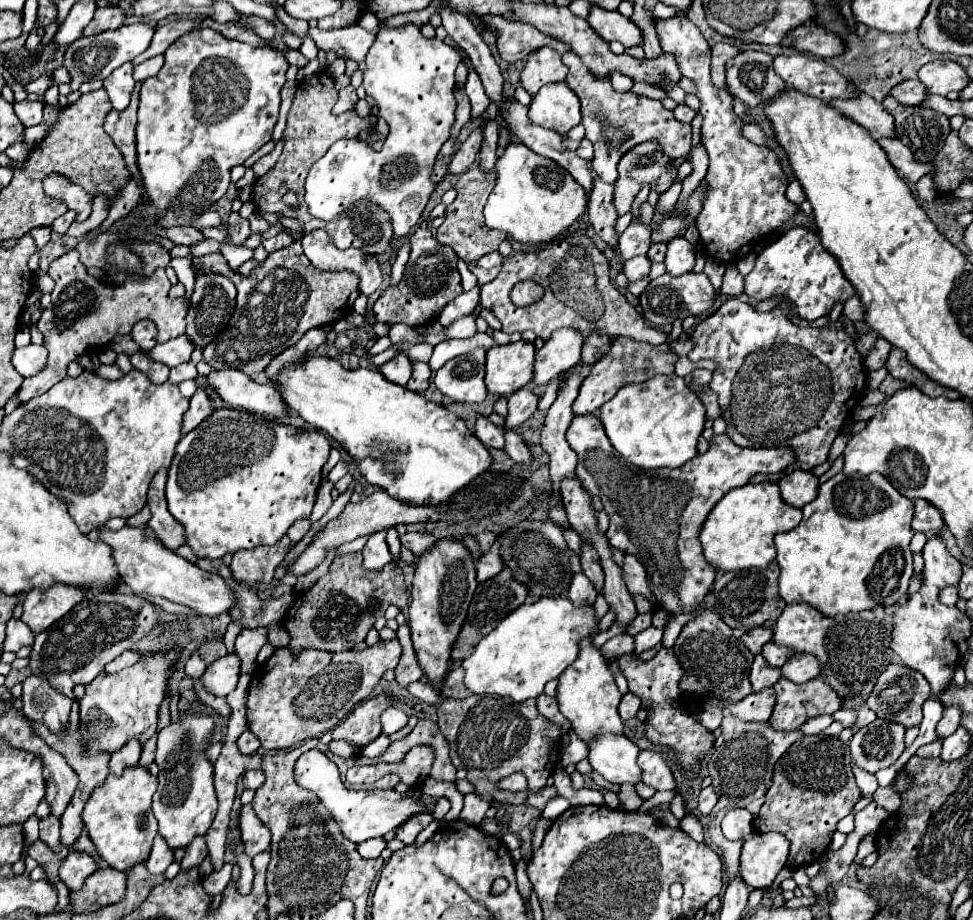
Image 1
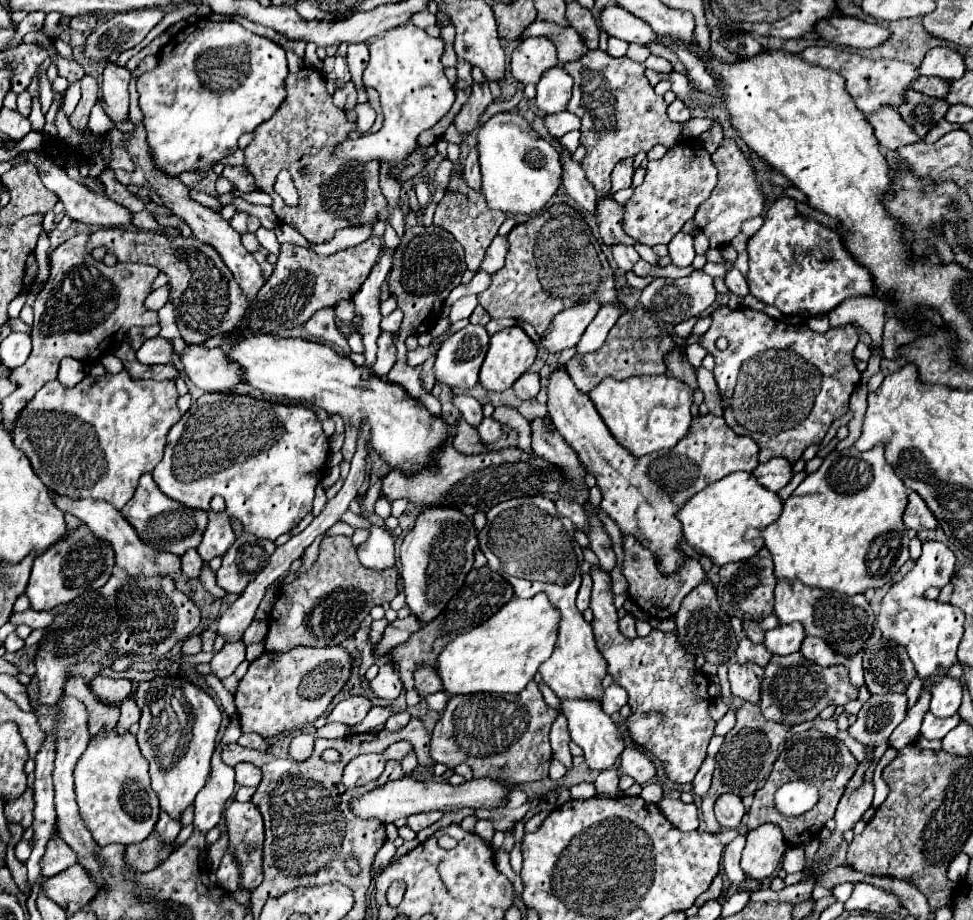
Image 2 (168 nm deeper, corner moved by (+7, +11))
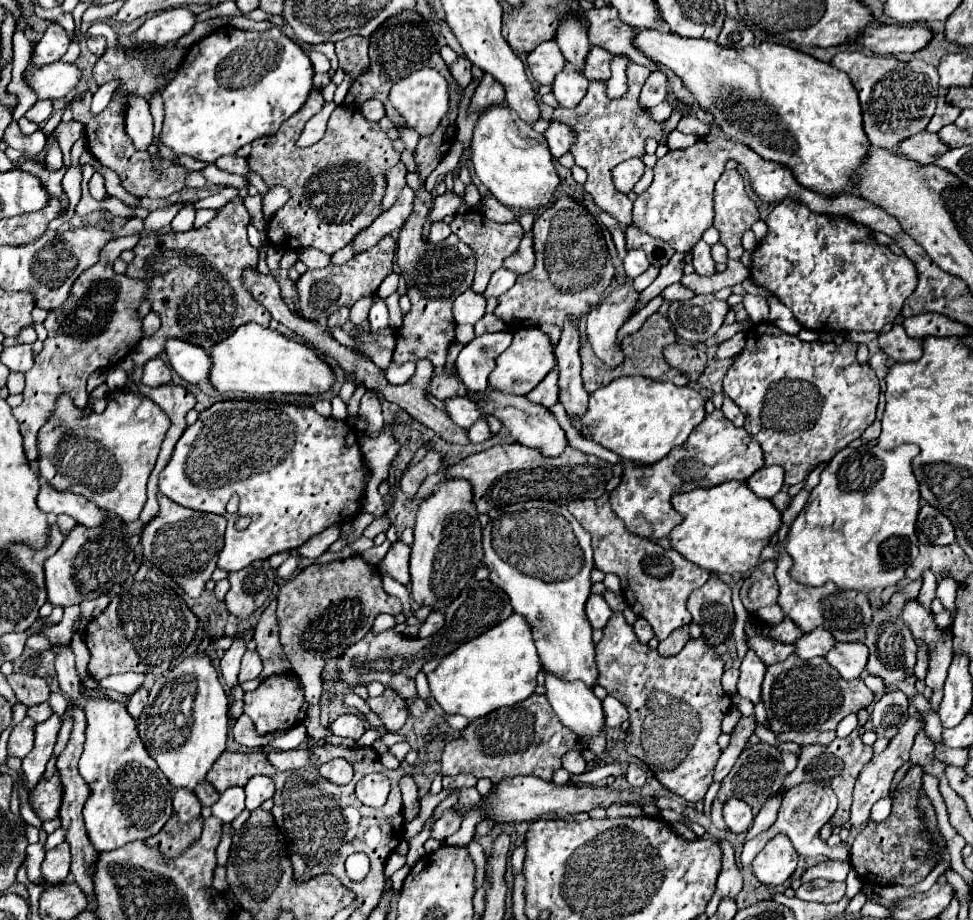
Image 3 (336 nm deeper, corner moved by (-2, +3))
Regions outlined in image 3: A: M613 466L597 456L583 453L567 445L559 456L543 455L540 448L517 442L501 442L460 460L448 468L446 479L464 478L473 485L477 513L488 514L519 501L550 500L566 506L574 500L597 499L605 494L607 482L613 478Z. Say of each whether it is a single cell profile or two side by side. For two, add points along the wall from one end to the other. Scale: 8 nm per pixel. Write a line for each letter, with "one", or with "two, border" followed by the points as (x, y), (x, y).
A: one

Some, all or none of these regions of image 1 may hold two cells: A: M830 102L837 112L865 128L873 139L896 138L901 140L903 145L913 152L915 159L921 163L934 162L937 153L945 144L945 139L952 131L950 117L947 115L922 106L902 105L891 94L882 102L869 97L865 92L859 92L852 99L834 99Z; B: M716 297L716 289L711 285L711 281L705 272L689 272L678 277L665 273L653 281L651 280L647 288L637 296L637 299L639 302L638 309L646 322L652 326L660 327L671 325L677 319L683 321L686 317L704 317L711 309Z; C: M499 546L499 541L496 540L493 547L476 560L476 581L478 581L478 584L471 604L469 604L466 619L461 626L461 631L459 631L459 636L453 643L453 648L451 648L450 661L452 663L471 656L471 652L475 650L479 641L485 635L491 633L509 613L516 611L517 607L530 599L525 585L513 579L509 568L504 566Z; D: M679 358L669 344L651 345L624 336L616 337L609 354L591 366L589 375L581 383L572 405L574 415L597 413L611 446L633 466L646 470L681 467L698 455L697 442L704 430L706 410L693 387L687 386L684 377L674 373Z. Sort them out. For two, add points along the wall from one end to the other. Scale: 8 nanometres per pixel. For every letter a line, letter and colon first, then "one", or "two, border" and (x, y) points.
A: two, border (882, 102), (882, 106), (893, 118), (896, 137)
B: one
C: two, border (504, 566), (490, 578), (478, 582)
D: two, border (673, 373), (657, 374), (643, 382), (622, 386), (597, 412)

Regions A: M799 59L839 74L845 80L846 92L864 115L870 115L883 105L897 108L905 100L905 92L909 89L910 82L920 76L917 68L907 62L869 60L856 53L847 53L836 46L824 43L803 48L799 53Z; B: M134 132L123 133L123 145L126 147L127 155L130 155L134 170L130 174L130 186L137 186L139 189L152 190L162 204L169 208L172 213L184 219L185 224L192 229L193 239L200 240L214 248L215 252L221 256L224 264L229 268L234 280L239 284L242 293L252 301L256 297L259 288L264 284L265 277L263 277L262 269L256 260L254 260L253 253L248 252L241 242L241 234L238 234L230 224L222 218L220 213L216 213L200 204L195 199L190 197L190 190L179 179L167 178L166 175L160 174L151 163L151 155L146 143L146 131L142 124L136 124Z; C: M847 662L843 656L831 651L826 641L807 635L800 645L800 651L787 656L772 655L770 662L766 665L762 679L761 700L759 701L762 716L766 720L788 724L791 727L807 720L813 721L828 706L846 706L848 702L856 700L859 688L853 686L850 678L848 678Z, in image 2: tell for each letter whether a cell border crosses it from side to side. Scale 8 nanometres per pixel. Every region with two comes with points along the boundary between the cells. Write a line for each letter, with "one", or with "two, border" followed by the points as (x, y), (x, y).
A: one
B: one
C: two, border (798, 651), (807, 659), (820, 665), (846, 664)

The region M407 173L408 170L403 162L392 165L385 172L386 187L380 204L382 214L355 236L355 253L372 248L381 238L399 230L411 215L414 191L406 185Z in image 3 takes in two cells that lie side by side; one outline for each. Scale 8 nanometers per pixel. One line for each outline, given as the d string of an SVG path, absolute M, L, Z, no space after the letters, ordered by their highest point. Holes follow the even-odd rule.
M403 162L394 164L391 168L387 169L387 172L385 172L386 187L381 199L380 212L386 212L393 206L393 203L397 200L397 196L403 187L406 186L405 177L407 173L408 170Z
M408 185L403 187L393 206L386 212L382 212L364 231L359 232L354 238L354 252L364 252L377 244L381 238L399 230L413 208L414 191Z

